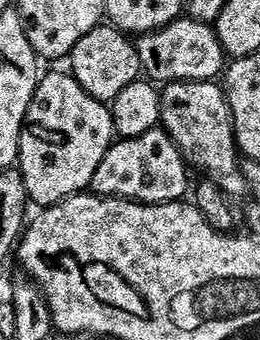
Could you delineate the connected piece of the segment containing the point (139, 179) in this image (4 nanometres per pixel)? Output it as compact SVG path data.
M155 127L144 136L112 143L91 181L92 193L100 198L123 198L147 205L182 201L190 191L189 166L182 150L162 127Z

